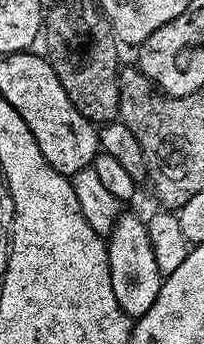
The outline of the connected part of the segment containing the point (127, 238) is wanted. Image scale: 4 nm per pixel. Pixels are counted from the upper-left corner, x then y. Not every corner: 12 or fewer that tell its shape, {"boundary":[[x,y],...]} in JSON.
{"boundary":[[120,214],[106,236],[114,298],[129,318],[162,275],[147,223]]}

